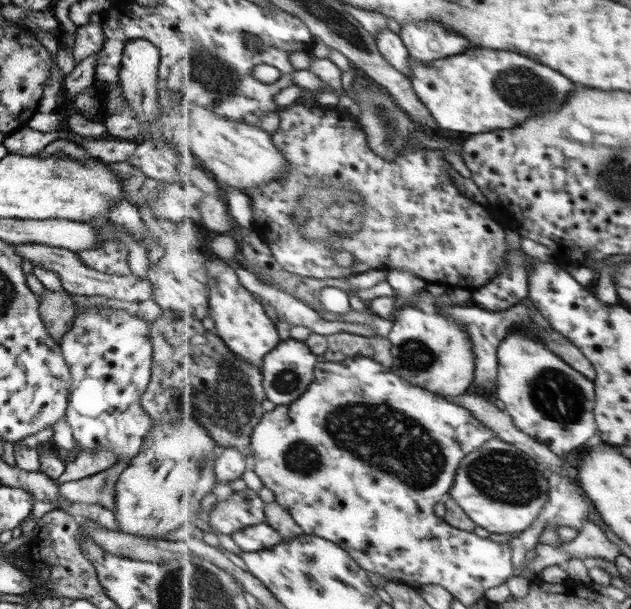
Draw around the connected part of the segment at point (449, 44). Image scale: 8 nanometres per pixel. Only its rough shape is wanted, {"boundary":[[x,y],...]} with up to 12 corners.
{"boundary":[[434,19],[404,24],[400,35],[420,63],[474,46]]}

